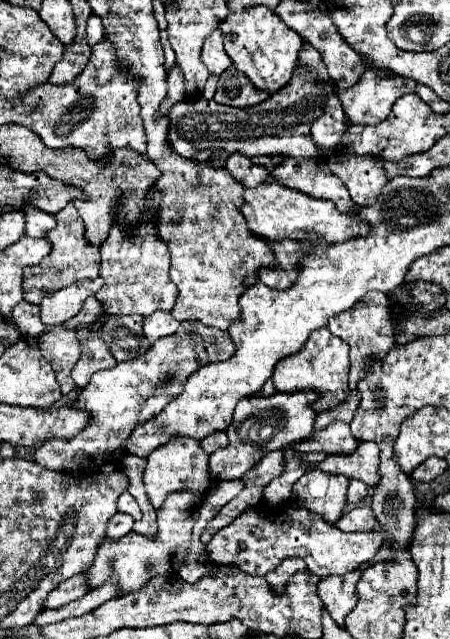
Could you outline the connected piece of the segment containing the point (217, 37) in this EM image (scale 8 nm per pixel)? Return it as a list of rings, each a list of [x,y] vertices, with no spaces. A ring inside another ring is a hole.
[[[214,29],[214,31],[208,35],[208,39],[204,41],[202,61],[204,61],[204,65],[208,67],[208,71],[210,71],[212,75],[220,75],[220,73],[224,73],[224,71],[232,65],[232,61],[230,61],[228,55],[224,53],[220,29]]]

